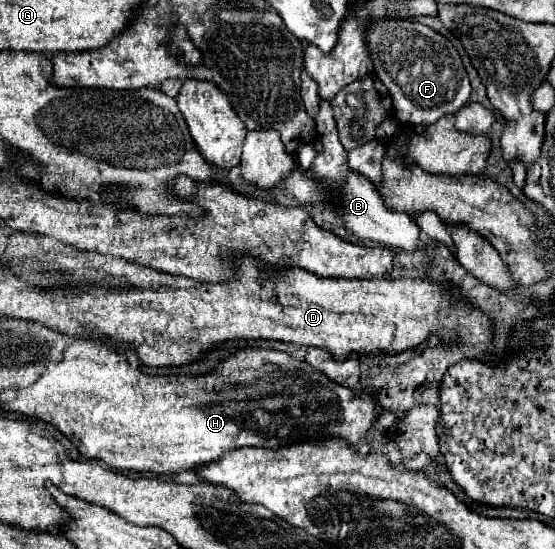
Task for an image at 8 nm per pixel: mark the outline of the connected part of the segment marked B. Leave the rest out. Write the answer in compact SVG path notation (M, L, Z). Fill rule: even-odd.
M328 101L320 103L320 113L316 115L316 131L318 131L318 139L322 143L322 151L316 153L312 165L306 169L306 173L324 187L324 191L328 195L328 205L334 209L336 221L358 239L370 239L370 241L390 247L390 249L414 253L420 243L420 227L406 213L396 213L394 209L388 209L388 205L386 205L384 197L380 195L380 191L376 189L376 185L362 173L348 167L348 161L346 161L348 153L344 151L344 147L338 141L338 131L336 131L336 123L334 123Z

